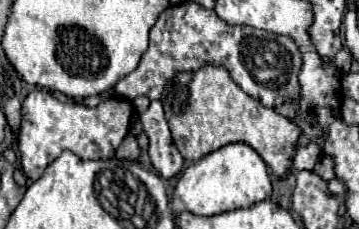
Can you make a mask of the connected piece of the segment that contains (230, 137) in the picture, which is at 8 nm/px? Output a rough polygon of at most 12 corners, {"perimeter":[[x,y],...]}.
{"perimeter":[[227,69],[163,91],[187,161],[245,143],[287,175],[299,127],[241,91]]}

